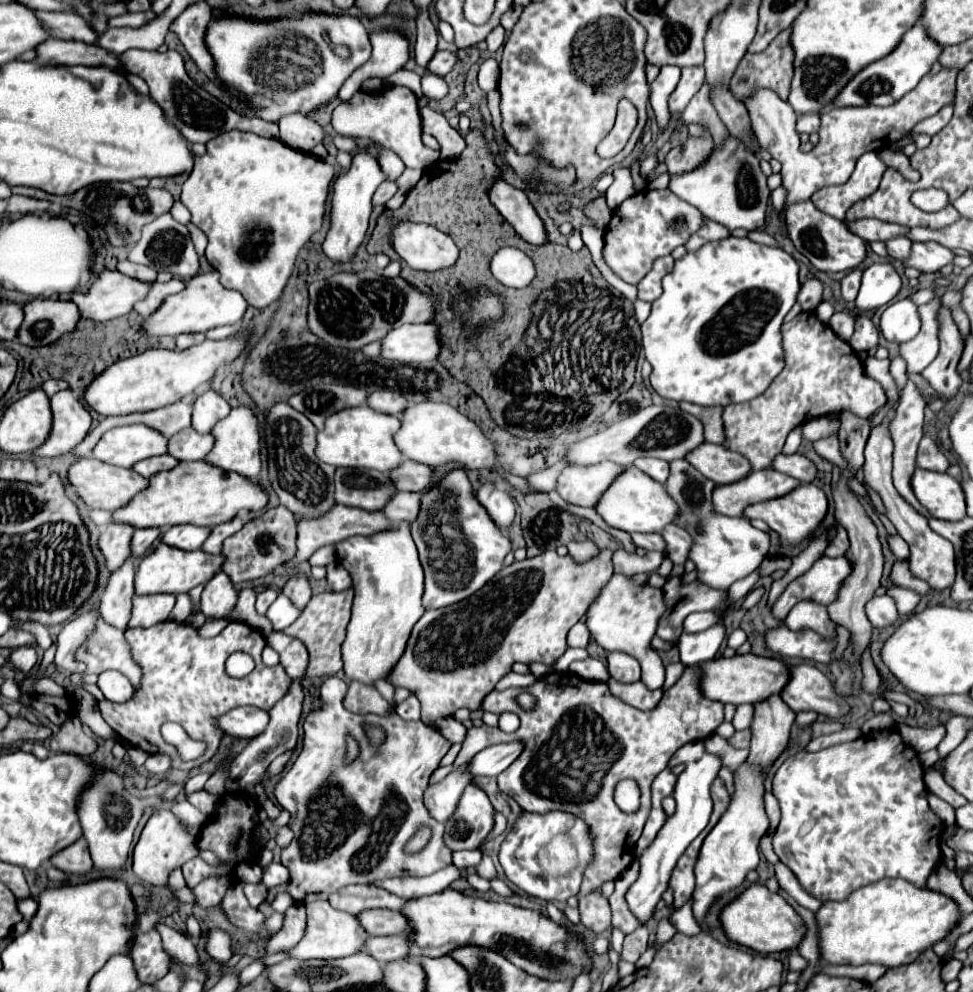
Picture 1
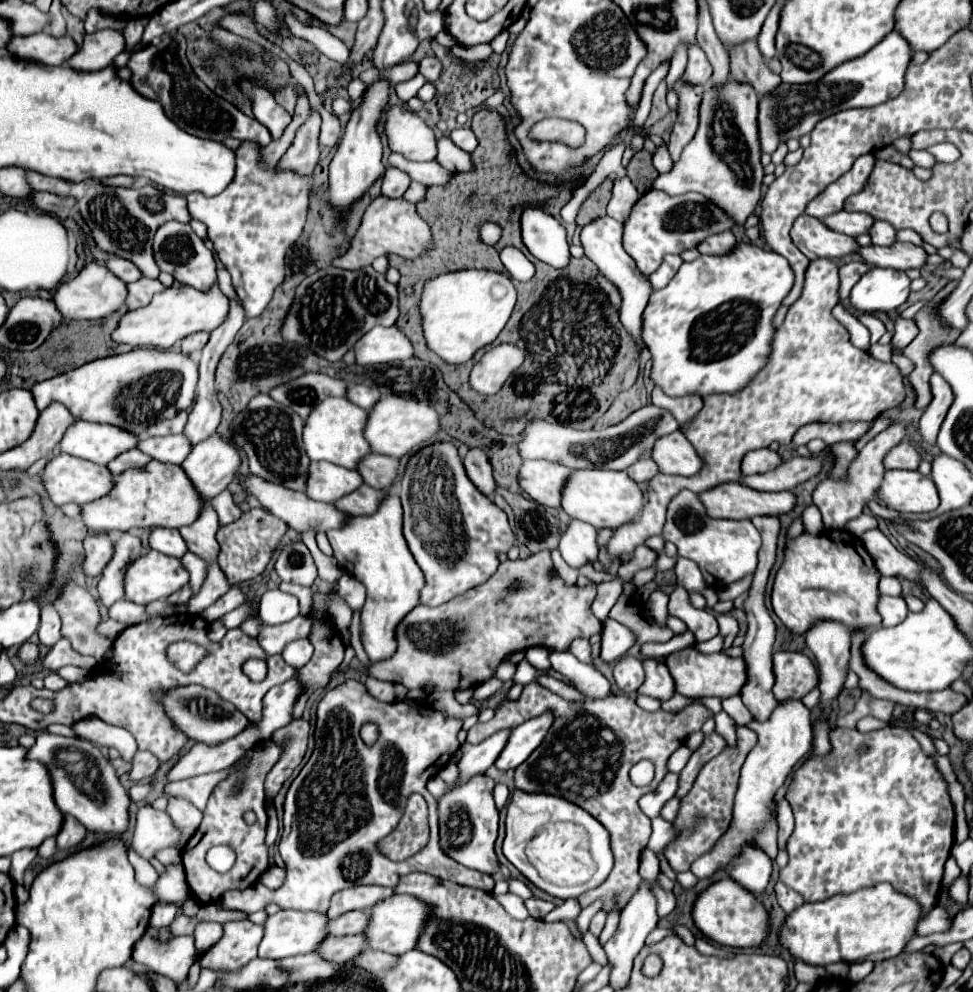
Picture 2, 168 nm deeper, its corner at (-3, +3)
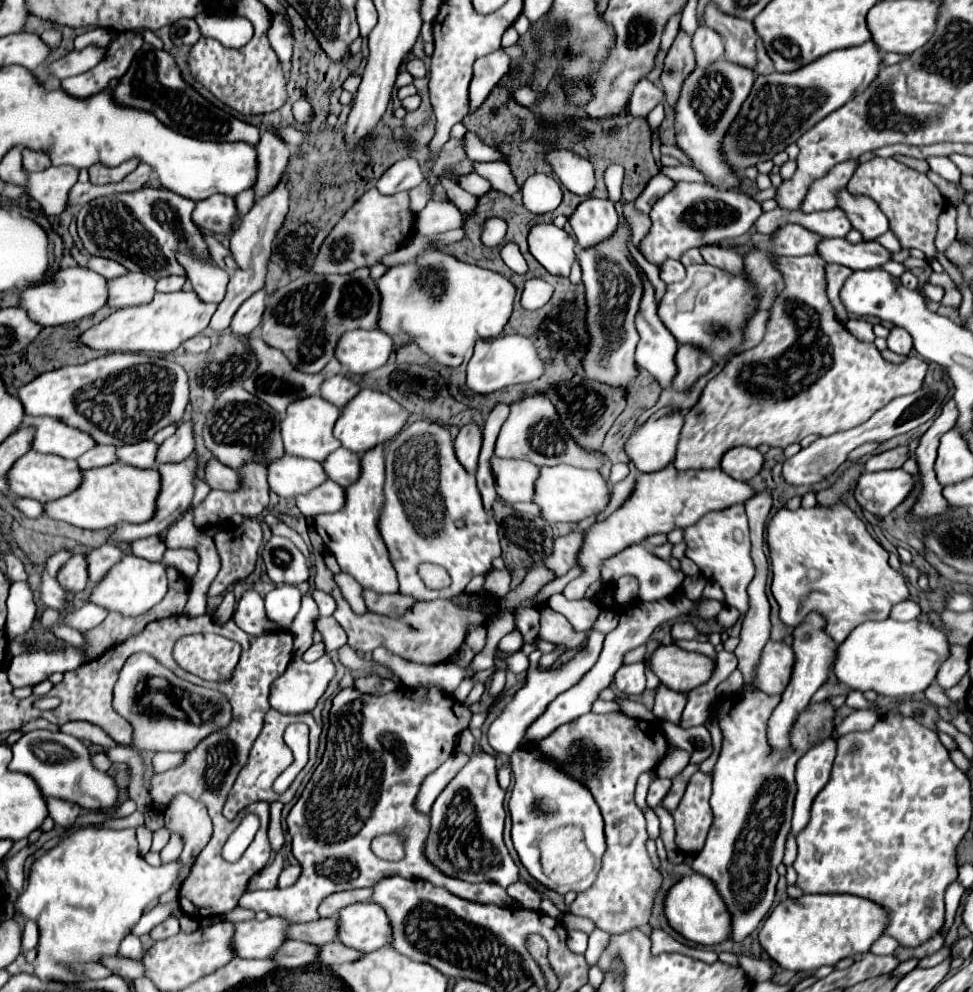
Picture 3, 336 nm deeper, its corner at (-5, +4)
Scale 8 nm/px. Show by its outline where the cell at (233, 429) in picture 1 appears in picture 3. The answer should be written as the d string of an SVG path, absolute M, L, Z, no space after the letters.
M192 454L188 460L176 462L176 464L160 464L160 476L164 478L164 490L160 492L160 510L156 510L156 518L152 518L152 522L144 522L144 524L120 524L118 530L112 534L114 540L122 540L122 542L134 542L138 538L146 538L146 536L160 536L164 534L176 520L178 516L182 516L186 510L192 508L192 498L194 498L194 480L198 478L198 470L204 468L204 462L198 462L198 454Z

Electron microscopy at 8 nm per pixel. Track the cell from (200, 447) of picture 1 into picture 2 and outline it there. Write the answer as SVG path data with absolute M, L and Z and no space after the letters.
M166 435L166 437L146 437L138 441L136 449L140 449L144 455L150 455L150 459L154 461L180 465L192 447L184 435Z

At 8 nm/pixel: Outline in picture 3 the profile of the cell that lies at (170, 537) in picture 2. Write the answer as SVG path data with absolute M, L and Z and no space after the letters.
M148 536L148 538L140 538L136 542L132 542L132 552L134 556L152 560L152 562L160 562L164 558L166 552L166 544L160 536Z

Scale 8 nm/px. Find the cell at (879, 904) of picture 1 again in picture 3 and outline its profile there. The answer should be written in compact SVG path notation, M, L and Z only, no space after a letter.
M804 894L798 900L782 900L760 930L760 944L786 970L814 972L820 966L834 966L838 960L866 954L886 932L890 914L884 906L852 894Z

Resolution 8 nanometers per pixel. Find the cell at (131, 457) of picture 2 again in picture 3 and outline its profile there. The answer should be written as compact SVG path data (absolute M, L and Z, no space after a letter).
M96 446L96 450L90 450L88 454L80 456L76 462L84 470L88 470L88 468L102 468L102 466L114 464L114 462L118 462L116 446Z

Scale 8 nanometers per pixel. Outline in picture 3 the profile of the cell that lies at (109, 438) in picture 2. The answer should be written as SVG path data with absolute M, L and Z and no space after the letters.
M24 418L24 426L36 426L36 444L34 450L38 452L48 452L48 454L58 454L62 458L80 458L88 450L92 450L96 440L64 422L58 418Z

